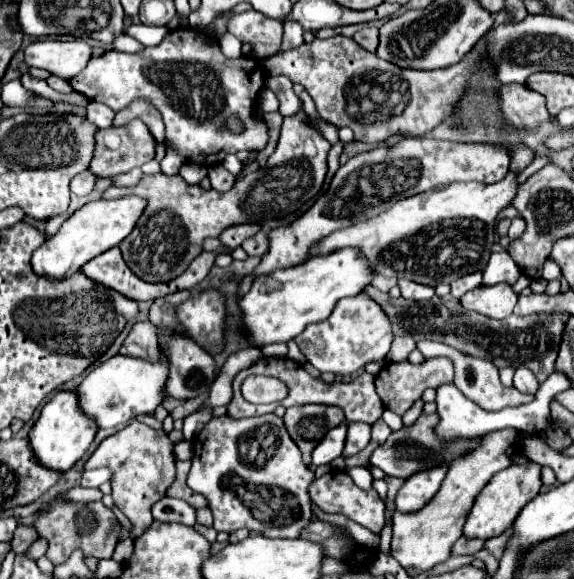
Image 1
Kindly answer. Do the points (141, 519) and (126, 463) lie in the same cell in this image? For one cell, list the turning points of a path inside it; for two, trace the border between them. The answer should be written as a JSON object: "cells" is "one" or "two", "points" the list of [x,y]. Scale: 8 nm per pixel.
{"cells":"one","points":[[138,490]]}

